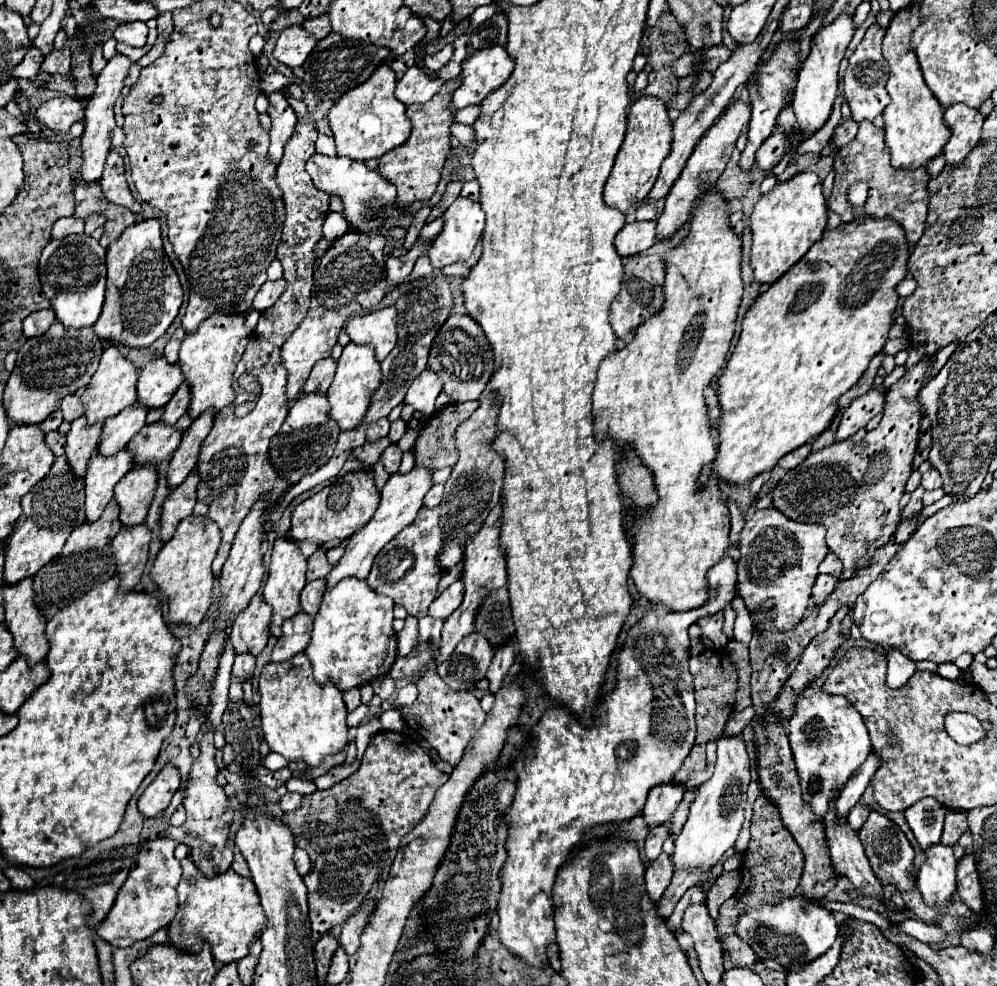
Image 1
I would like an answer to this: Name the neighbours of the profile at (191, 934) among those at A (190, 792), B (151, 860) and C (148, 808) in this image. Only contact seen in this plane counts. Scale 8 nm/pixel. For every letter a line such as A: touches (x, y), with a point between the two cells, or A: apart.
A: touches (202, 872)
B: touches (177, 893)
C: apart

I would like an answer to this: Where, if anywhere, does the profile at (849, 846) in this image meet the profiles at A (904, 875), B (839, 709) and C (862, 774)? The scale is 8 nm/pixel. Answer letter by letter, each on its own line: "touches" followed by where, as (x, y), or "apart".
A: touches (868, 858)
B: touches (827, 811)
C: touches (835, 813)

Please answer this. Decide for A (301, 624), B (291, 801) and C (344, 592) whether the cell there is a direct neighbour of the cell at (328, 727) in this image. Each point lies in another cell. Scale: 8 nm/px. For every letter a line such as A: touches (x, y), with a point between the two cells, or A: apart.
A: touches (287, 659)
B: apart
C: touches (314, 676)

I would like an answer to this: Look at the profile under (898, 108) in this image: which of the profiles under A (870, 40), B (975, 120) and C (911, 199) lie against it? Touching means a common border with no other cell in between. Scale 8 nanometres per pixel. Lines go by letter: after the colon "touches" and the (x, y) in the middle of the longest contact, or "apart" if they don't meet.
A: touches (888, 71)
B: touches (949, 130)
C: touches (890, 156)

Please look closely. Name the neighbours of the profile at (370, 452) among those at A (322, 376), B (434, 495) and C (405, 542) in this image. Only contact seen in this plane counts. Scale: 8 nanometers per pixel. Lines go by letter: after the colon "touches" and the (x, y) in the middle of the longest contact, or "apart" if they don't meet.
A: apart
B: apart
C: apart

